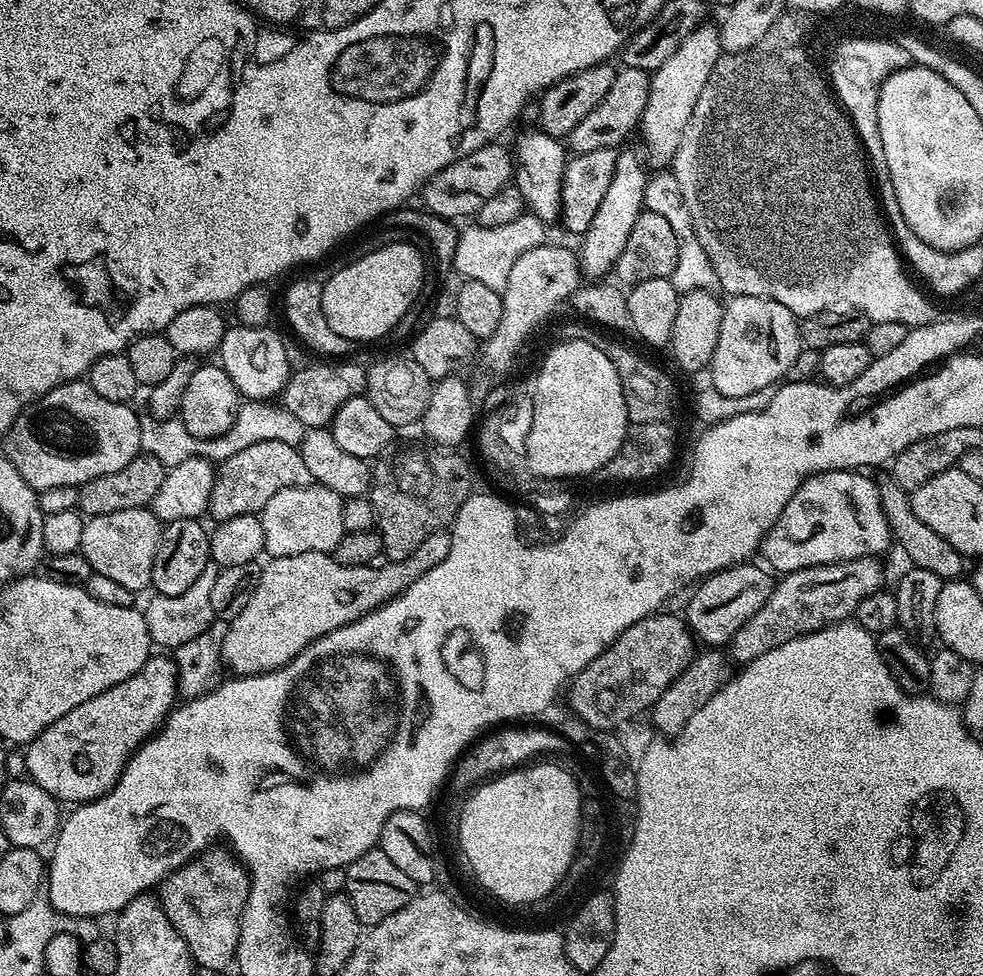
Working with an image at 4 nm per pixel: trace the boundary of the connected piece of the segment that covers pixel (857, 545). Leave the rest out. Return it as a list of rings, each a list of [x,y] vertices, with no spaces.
[[[845,470],[819,472],[817,476],[804,480],[802,486],[798,486],[794,498],[786,502],[778,522],[774,522],[774,526],[764,536],[762,556],[768,559],[767,567],[777,568],[777,573],[787,574],[819,564],[841,564],[847,560],[858,560],[863,556],[883,557],[883,552],[890,546],[892,548],[894,541],[886,514],[883,513],[879,483],[868,476],[871,475],[860,470]]]

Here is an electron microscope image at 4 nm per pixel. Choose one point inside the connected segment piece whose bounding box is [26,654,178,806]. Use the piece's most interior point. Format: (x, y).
(79, 758)

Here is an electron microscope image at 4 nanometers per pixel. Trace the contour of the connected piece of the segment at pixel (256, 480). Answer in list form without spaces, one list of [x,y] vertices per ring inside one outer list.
[[[259,440],[254,442],[254,446],[246,446],[246,450],[238,450],[238,454],[226,458],[216,468],[216,481],[210,494],[207,515],[213,516],[216,522],[239,516],[255,516],[264,509],[266,502],[270,502],[270,498],[274,498],[274,494],[278,494],[278,490],[305,488],[310,483],[313,483],[312,475],[306,462],[302,462],[302,454],[297,445],[277,440]]]

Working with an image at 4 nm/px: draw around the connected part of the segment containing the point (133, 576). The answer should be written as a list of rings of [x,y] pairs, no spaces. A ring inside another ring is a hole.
[[[151,507],[134,510],[118,510],[118,514],[90,516],[84,521],[80,553],[90,562],[93,572],[116,580],[126,590],[137,594],[151,585],[154,570],[154,554],[158,554],[158,542],[162,522]]]

